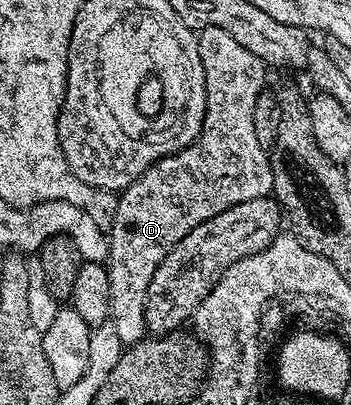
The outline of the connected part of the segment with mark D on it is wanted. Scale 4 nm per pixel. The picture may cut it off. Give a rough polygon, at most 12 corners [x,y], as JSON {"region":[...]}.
{"region":[[197,32],[200,133],[118,195],[110,316],[147,334],[152,273],[196,225],[270,195],[267,64]]}

